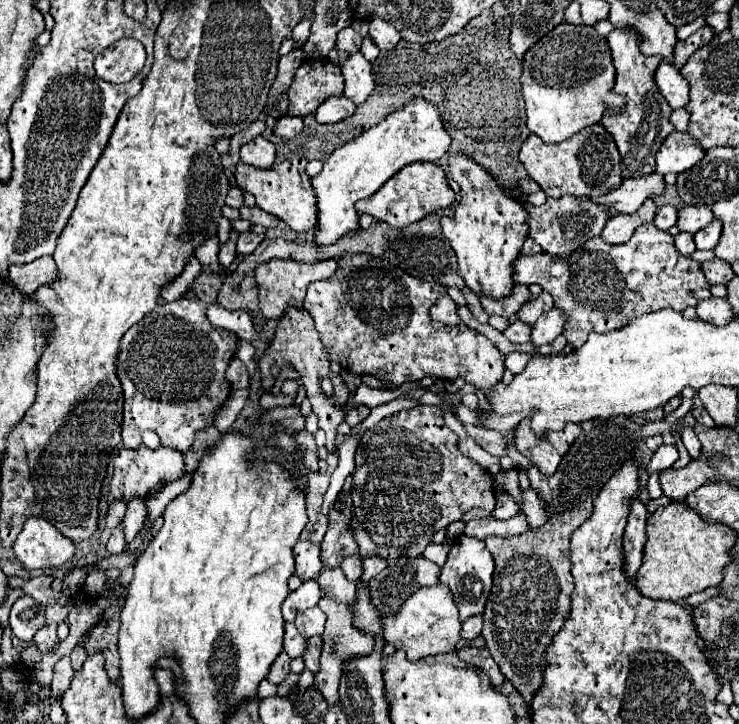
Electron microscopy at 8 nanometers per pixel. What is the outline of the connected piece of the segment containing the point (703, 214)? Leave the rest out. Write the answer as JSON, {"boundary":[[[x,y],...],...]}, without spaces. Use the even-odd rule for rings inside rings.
{"boundary":[[[685,206],[683,210],[679,210],[677,226],[681,232],[695,234],[697,230],[705,228],[711,222],[713,222],[713,214],[709,206]]]}

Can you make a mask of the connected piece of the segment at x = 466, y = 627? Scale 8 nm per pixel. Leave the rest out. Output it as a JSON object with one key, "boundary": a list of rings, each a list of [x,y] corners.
{"boundary":[[[477,614],[477,616],[471,616],[469,620],[463,622],[463,628],[461,628],[461,638],[465,640],[473,640],[481,634],[481,628],[483,628],[483,616]]]}

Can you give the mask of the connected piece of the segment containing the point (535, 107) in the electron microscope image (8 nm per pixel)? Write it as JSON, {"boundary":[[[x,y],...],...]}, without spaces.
{"boundary":[[[561,22],[523,56],[523,98],[527,128],[545,142],[563,142],[581,128],[597,124],[605,110],[623,106],[621,96],[611,94],[615,68],[607,40],[593,26]]]}

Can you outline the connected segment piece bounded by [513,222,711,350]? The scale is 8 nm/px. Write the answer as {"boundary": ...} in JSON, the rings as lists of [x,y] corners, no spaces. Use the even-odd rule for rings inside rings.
{"boundary":[[[651,222],[639,226],[633,238],[625,244],[607,244],[601,236],[593,236],[581,248],[577,248],[565,258],[547,256],[545,252],[533,256],[521,254],[517,256],[513,266],[515,266],[515,274],[513,274],[515,284],[527,284],[527,286],[539,284],[543,290],[547,290],[553,296],[555,308],[565,312],[567,320],[563,326],[563,334],[567,342],[573,346],[573,350],[581,348],[591,332],[609,334],[613,330],[621,330],[623,326],[631,324],[631,320],[637,316],[657,312],[663,308],[673,308],[677,312],[683,312],[687,306],[697,306],[699,300],[711,296],[709,282],[705,280],[701,266],[695,260],[681,256],[673,244],[671,234],[657,230]]]}

